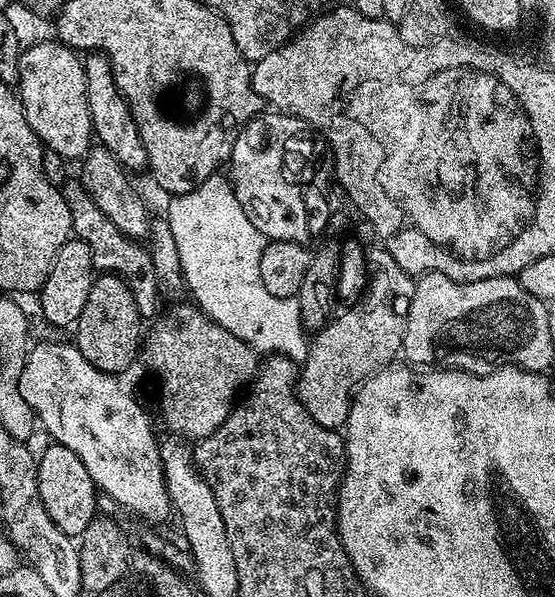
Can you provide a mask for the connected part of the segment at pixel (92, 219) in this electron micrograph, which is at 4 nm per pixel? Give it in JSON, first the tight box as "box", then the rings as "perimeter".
{"box":[63,178,163,317],"perimeter":[[[74,178],[63,184],[63,195],[71,210],[73,236],[90,247],[91,258],[94,259],[96,271],[101,274],[112,274],[129,283],[129,289],[135,294],[135,302],[139,306],[142,317],[156,317],[157,307],[163,304],[159,286],[156,284],[155,266],[152,265],[152,254],[144,243],[124,236],[115,222],[103,214],[99,205],[85,191],[82,181]]]}

